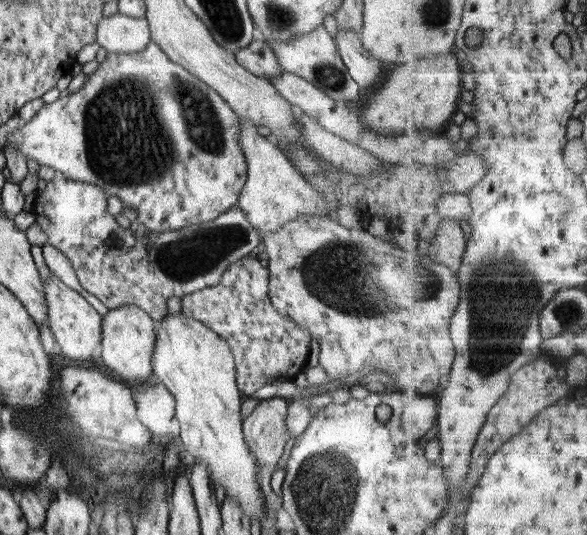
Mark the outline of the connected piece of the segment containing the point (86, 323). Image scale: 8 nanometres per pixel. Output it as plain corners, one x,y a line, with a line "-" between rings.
52,276
47,279
44,282
44,286
47,300
47,321
49,322
49,328
53,333
56,344
61,348
61,356
67,356
67,358
73,358
73,360
89,360
95,354
97,346
101,344
103,323
101,315
97,313
97,310
79,292
71,290
58,277

